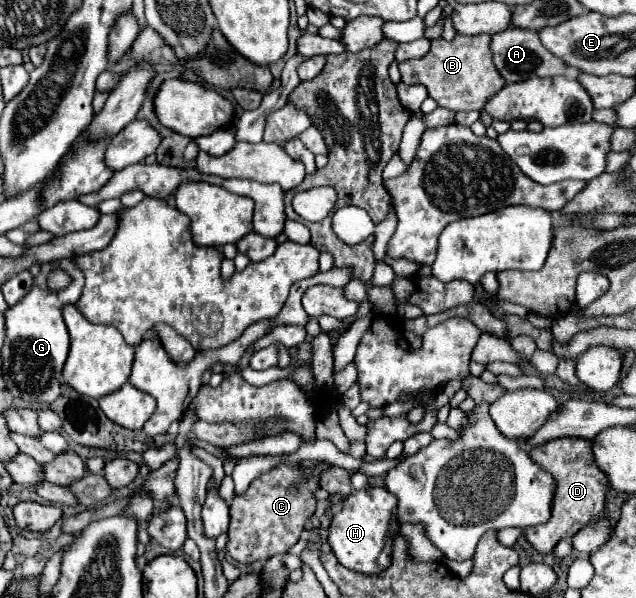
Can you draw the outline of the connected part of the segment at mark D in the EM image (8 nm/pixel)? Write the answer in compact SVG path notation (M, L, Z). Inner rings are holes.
M560 437L544 445L532 447L530 455L538 465L548 469L556 479L556 497L554 497L550 521L544 525L524 529L526 539L532 543L532 547L542 555L546 555L546 553L552 553L552 549L560 539L572 539L584 525L594 521L604 511L606 493L610 485L608 485L608 475L600 471L594 461L592 441L588 439Z

